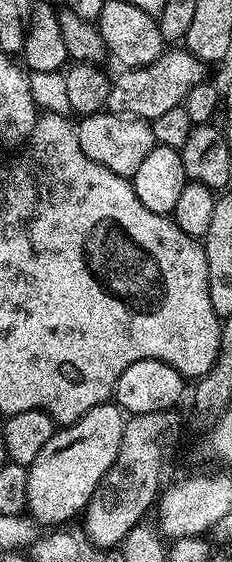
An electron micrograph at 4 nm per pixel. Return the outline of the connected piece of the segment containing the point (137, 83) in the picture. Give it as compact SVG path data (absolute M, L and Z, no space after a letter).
M186 49L166 50L162 57L147 67L122 70L122 74L112 80L109 97L106 98L106 110L110 114L126 115L148 121L156 119L166 110L180 106L190 89L204 82L205 71L205 65Z

